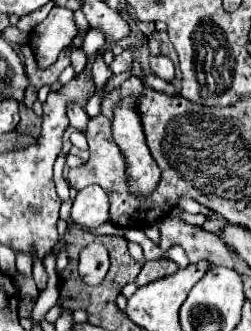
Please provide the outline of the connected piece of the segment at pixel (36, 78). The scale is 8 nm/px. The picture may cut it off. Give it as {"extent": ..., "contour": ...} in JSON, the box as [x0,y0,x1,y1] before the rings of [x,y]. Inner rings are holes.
{"extent":[21,46,69,108],"contour":[[[21,46],[21,54],[23,54],[23,58],[25,58],[25,70],[27,70],[27,76],[29,76],[29,82],[31,82],[29,92],[25,94],[23,104],[25,104],[27,108],[31,108],[33,102],[37,100],[37,92],[39,92],[43,86],[47,86],[47,84],[57,82],[57,78],[61,76],[61,72],[69,66],[69,50],[63,50],[63,52],[59,54],[57,62],[55,62],[53,66],[45,68],[45,70],[41,70],[41,68],[37,66],[37,62],[35,62],[33,52],[31,52],[29,46]]]}

